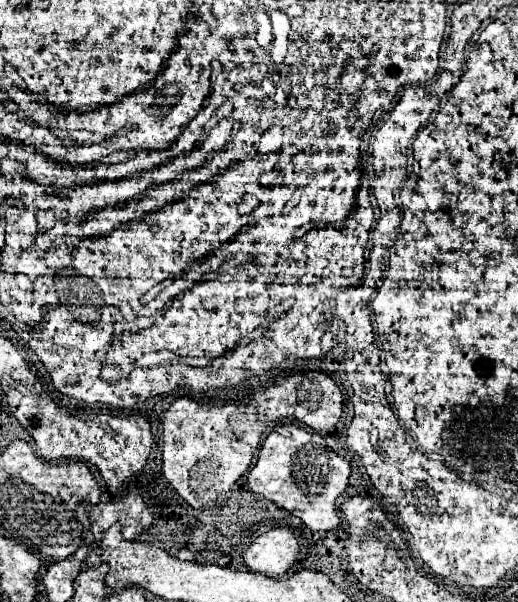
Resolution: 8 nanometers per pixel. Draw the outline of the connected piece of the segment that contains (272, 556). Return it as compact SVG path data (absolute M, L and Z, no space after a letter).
M281 526L255 536L245 548L245 556L241 556L241 570L261 572L269 578L283 578L297 562L299 534L301 530Z

